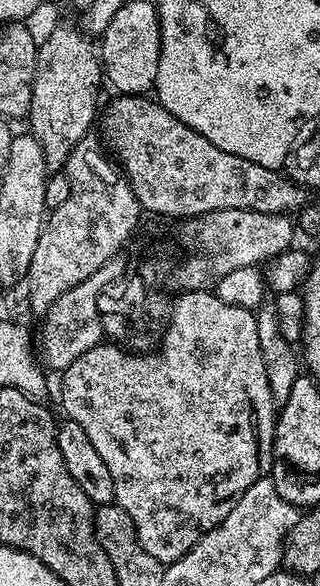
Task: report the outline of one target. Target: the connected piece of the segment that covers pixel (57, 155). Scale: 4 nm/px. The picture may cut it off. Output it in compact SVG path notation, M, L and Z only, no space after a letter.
M76 25L57 26L37 47L37 71L31 92L31 108L27 115L28 129L39 140L43 148L45 163L50 168L64 167L71 152L90 133L89 125L94 125L99 114L97 106L97 85L103 82L103 66L99 61L98 51L88 37Z

